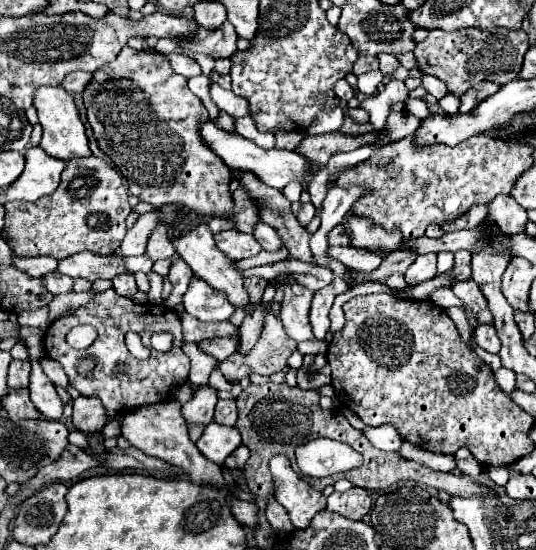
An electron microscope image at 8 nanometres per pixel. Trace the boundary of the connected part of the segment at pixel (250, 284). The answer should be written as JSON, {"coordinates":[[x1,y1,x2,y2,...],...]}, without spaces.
{"coordinates":[[249,276,245,278,245,288,249,290,249,298,251,298,251,304,259,304,261,302,261,296,263,296,263,290,267,286,267,280,265,278,257,278,257,276]]}

